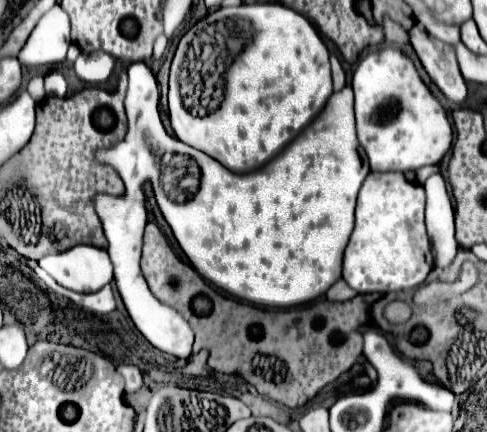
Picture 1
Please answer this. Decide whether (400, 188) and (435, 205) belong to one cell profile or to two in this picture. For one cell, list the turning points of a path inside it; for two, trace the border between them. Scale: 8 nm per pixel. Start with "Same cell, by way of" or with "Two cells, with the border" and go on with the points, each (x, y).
Two cells, with the border (423, 185), (424, 191), (426, 192), (424, 221), (429, 240), (431, 241), (434, 266)

